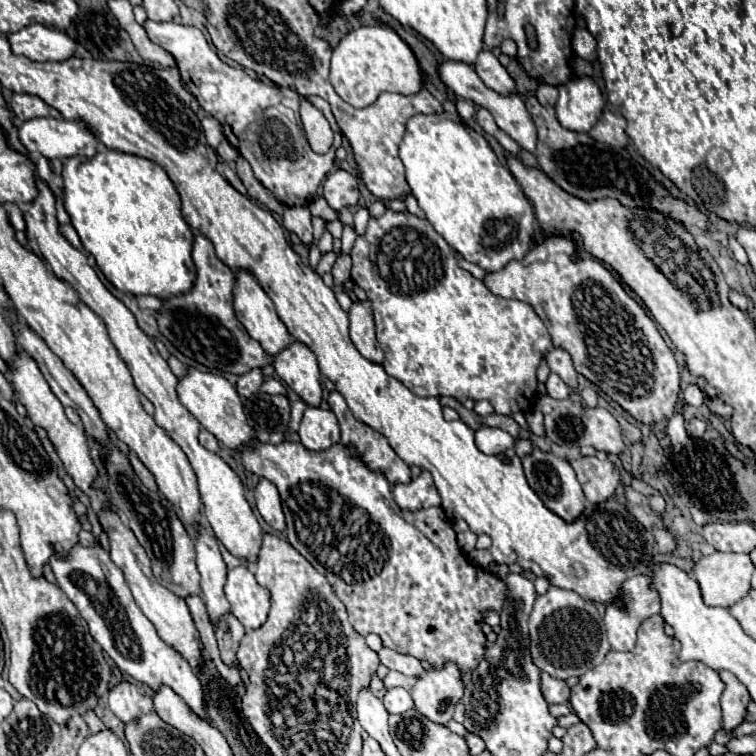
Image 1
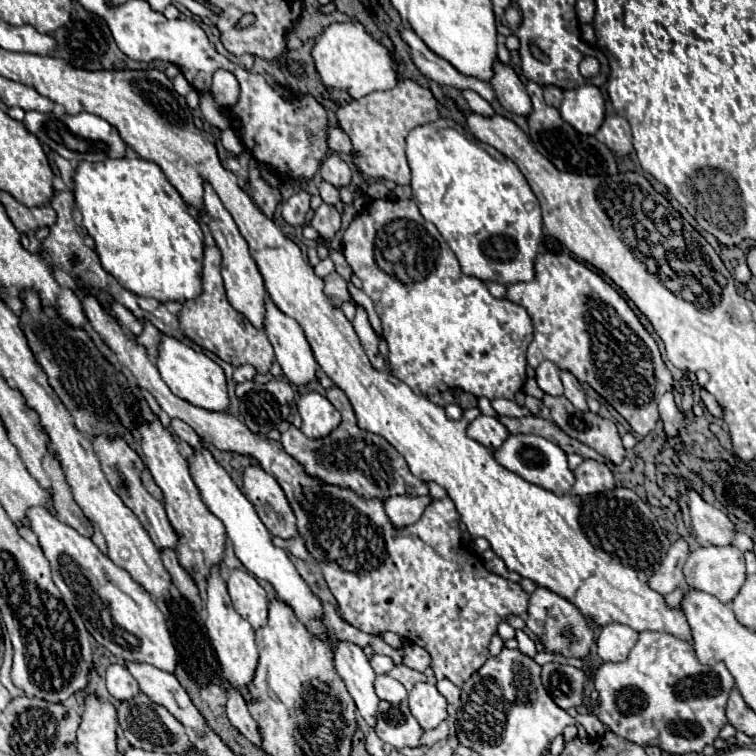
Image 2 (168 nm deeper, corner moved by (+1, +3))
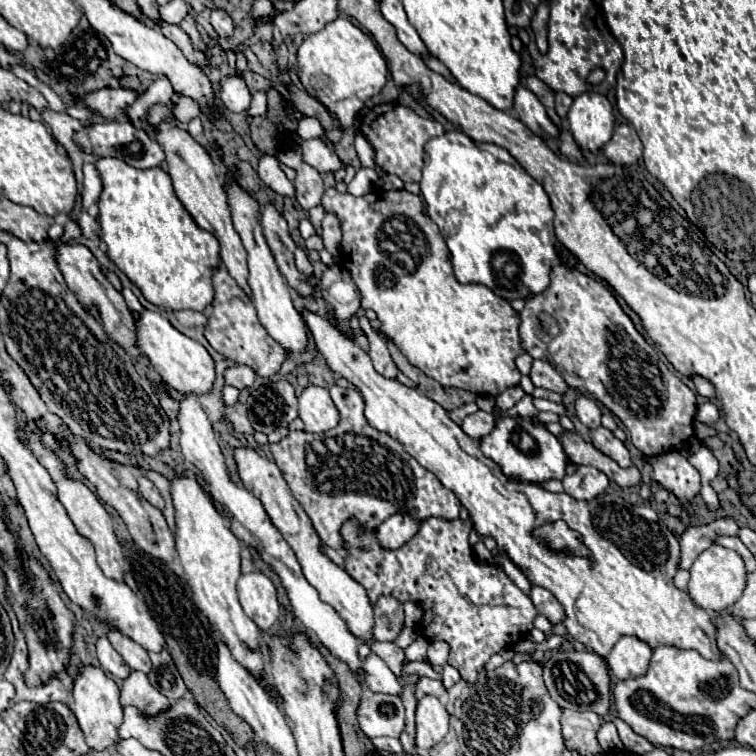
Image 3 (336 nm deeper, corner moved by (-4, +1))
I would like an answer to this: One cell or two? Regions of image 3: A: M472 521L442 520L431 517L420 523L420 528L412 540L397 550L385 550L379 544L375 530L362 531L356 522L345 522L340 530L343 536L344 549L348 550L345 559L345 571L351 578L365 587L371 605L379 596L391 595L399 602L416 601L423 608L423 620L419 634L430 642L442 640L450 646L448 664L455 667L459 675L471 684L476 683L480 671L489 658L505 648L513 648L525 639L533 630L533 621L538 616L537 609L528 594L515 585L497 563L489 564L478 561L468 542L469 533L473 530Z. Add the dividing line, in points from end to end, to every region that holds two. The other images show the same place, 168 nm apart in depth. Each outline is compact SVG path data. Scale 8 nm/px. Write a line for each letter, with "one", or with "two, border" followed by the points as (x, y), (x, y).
A: one

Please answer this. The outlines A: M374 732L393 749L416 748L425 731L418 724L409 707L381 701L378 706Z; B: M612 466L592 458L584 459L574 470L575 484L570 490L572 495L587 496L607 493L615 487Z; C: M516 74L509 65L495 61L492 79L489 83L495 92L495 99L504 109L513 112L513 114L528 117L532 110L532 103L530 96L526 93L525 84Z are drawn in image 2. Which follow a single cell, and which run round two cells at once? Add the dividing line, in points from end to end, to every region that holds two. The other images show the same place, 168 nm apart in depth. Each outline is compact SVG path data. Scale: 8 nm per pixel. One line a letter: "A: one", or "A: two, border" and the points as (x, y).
A: one
B: one
C: one

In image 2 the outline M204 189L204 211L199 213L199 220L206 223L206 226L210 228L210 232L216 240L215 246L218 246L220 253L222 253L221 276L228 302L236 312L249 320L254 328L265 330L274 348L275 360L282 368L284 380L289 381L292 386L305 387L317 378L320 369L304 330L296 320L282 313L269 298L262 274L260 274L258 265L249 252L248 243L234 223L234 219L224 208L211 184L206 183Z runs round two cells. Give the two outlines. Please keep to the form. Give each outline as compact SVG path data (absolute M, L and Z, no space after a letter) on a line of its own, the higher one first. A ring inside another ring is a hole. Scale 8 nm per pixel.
M211 184L204 186L203 213L199 213L199 220L206 223L210 228L210 232L216 240L215 246L218 246L222 253L221 276L224 281L224 287L228 302L236 312L242 314L254 328L265 330L265 314L266 314L266 298L269 297L268 291L264 286L264 279L258 265L252 258L248 243L240 234L238 226L234 223L234 219L228 210L224 208L220 198L216 195L216 191L212 189Z
M269 297L266 298L265 307L265 332L274 348L275 360L282 368L283 378L289 381L292 386L305 387L317 378L320 369L316 358L314 358L312 347L310 347L308 339L304 334L304 330L302 330L296 320L282 313Z

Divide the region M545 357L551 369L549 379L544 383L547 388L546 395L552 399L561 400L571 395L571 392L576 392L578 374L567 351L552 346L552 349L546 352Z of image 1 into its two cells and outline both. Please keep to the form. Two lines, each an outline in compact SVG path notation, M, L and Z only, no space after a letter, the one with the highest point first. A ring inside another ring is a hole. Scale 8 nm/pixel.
M552 346L552 349L546 352L545 357L549 369L551 369L550 371L559 375L559 378L571 388L572 392L576 392L578 387L578 374L574 369L572 359L567 354L567 351Z
M550 373L549 379L544 383L547 388L546 395L552 397L552 399L565 399L568 395L571 395L571 388L567 384L565 384L559 375L555 373Z

